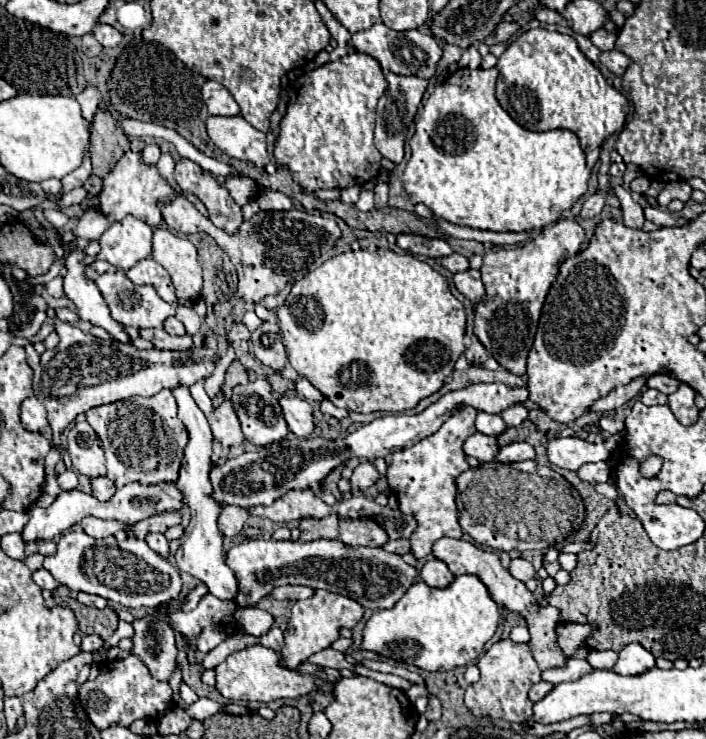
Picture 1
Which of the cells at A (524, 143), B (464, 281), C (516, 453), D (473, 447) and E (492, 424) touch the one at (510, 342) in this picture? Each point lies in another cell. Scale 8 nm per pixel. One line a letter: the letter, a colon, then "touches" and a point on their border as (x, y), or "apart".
A: touches (550, 224)
B: touches (483, 285)
C: apart
D: apart
E: apart

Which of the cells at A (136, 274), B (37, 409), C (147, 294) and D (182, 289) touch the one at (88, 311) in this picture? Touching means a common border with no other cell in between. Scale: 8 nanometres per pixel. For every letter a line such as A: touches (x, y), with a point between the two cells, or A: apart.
A: apart
B: apart
C: touches (107, 305)
D: apart

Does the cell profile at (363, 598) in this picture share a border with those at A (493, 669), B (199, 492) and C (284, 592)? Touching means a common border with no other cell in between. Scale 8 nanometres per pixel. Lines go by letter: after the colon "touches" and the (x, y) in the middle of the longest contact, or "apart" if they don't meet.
A: apart
B: touches (235, 576)
C: touches (291, 584)

